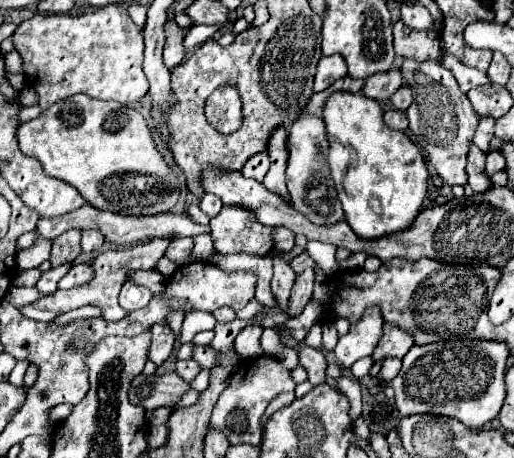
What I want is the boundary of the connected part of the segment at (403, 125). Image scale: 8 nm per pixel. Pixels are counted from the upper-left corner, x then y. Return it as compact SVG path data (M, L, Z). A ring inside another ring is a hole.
M389 109L385 111L385 123L397 131L407 131L409 127L409 121L407 121L407 115L401 113L401 111L395 111L395 109Z

